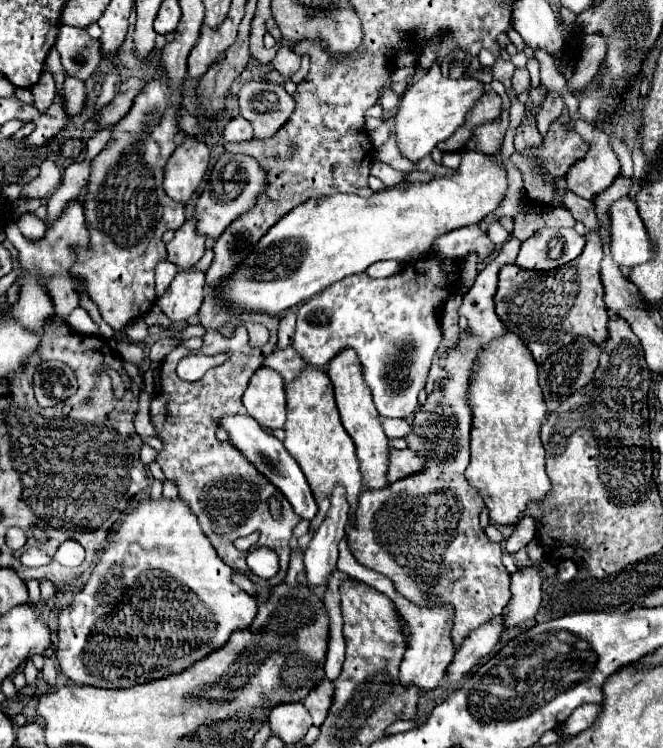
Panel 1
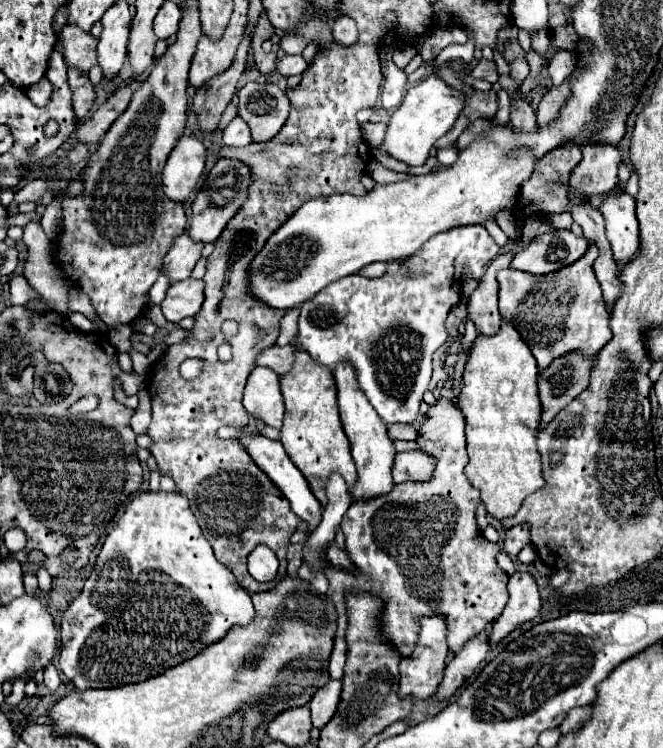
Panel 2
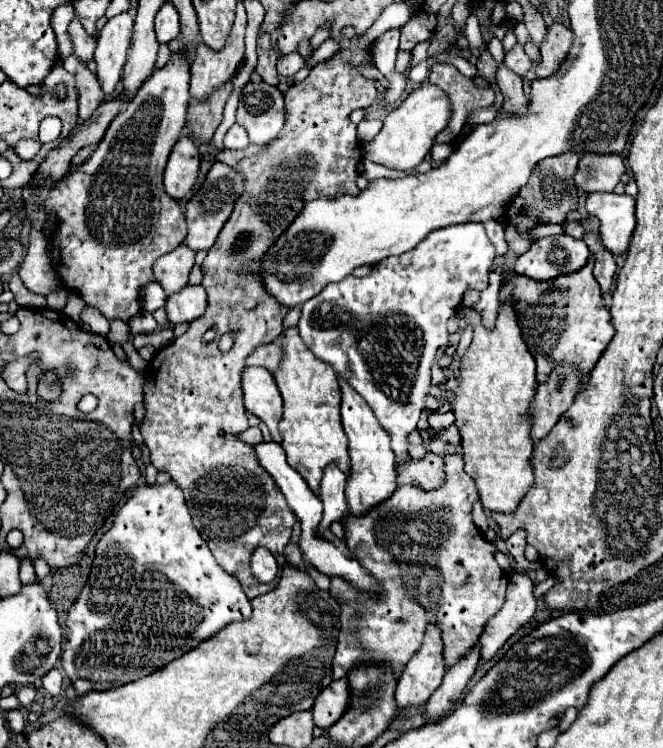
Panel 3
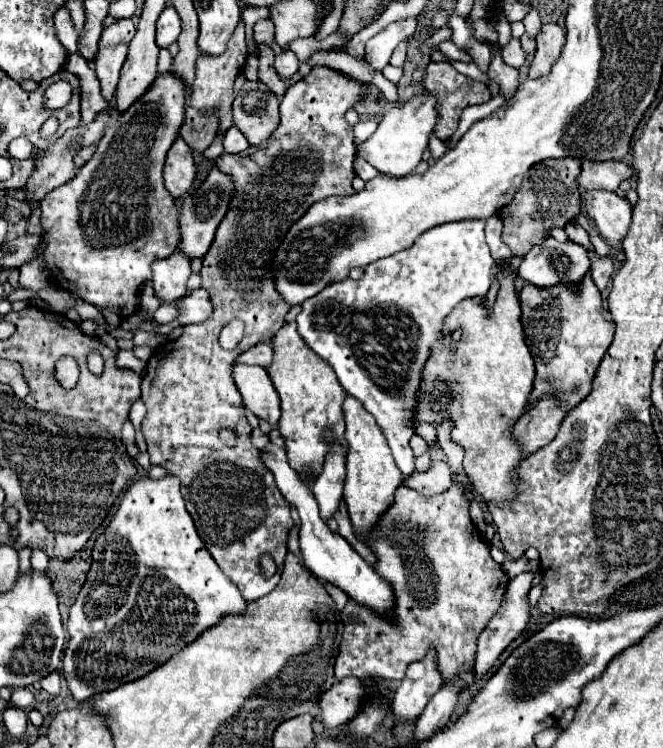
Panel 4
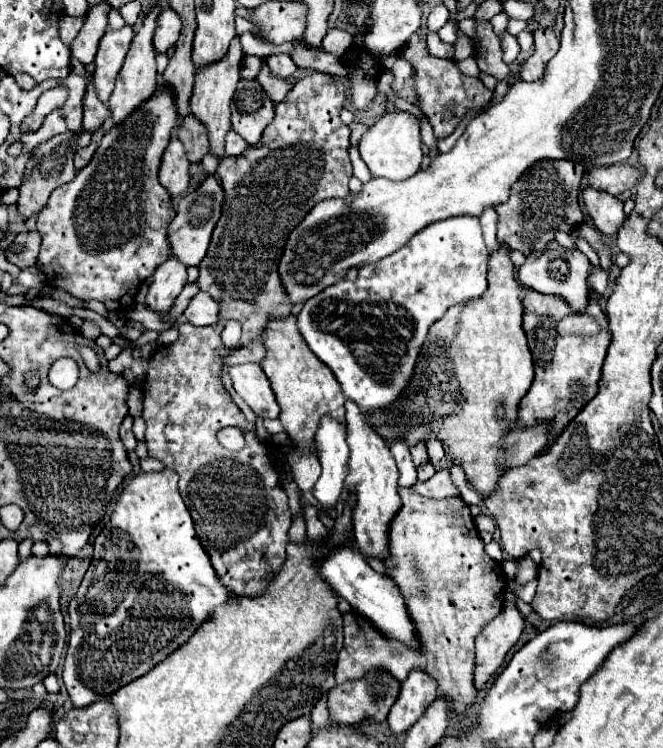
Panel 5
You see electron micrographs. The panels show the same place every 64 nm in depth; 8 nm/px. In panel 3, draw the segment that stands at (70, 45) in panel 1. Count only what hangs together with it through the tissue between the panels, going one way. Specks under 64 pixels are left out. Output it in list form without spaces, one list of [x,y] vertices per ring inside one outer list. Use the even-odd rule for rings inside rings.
[[[74,16],[74,20],[70,22],[68,32],[70,32],[70,38],[72,38],[72,42],[74,42],[74,54],[80,56],[84,62],[92,60],[94,48],[96,48],[96,38],[92,38],[92,36],[86,34],[86,30],[82,28],[82,24],[80,24],[80,20],[78,20],[76,16]]]

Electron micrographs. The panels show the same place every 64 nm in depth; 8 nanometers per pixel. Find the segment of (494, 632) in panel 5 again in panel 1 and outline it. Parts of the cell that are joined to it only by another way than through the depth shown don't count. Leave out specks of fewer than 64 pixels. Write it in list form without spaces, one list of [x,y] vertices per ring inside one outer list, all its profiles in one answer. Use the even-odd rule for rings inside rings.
[[[542,564],[540,568],[522,568],[510,578],[512,598],[502,614],[504,630],[510,630],[530,618],[536,616],[542,602],[542,578],[552,576],[556,570],[550,564]]]

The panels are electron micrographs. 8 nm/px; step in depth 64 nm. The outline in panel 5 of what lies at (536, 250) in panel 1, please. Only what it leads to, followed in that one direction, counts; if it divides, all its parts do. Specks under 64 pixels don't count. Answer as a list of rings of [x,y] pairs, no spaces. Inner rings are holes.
[[[550,242],[542,252],[530,254],[518,270],[518,280],[526,288],[540,292],[540,294],[560,296],[576,314],[584,312],[588,306],[588,300],[590,300],[592,286],[588,284],[588,276],[590,276],[588,258],[580,250],[568,250],[568,248],[560,246],[558,242]]]

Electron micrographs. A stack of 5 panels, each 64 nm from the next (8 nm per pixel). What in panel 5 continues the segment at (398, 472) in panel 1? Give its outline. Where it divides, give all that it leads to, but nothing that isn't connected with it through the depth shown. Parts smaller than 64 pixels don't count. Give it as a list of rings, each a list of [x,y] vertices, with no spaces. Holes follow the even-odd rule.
[[[446,468],[436,470],[436,474],[428,482],[418,482],[416,492],[428,498],[450,498],[450,496],[460,496],[460,490],[454,486],[450,472]]]

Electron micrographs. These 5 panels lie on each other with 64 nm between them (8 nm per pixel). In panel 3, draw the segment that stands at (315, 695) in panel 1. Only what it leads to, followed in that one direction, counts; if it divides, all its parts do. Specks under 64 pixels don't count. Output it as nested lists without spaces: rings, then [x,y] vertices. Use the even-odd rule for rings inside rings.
[[[347,678],[334,680],[328,688],[324,688],[324,692],[320,692],[320,696],[314,702],[314,708],[312,708],[314,724],[320,728],[330,728],[332,724],[336,724],[348,710],[349,700]]]

